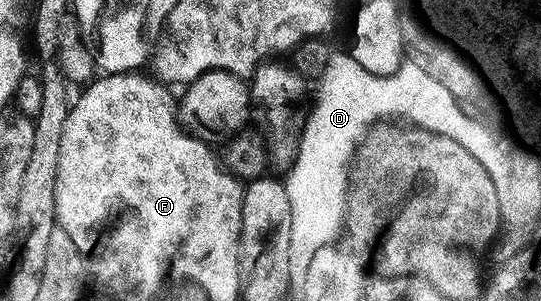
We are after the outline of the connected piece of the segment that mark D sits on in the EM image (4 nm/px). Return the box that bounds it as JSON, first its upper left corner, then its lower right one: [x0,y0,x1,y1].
[284,53,481,267]

